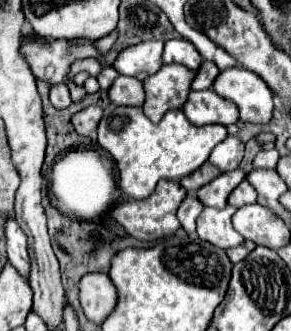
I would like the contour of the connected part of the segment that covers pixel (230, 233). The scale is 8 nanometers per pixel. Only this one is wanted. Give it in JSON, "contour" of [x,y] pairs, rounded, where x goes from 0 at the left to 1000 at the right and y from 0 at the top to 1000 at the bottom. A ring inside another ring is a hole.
{"contour":[[[780,619],[773,631],[704,625],[677,662],[677,710],[698,728],[732,734],[753,752],[787,752],[787,746],[828,740],[842,722],[794,680],[801,644],[808,644],[808,625],[794,625],[794,619]]]}

